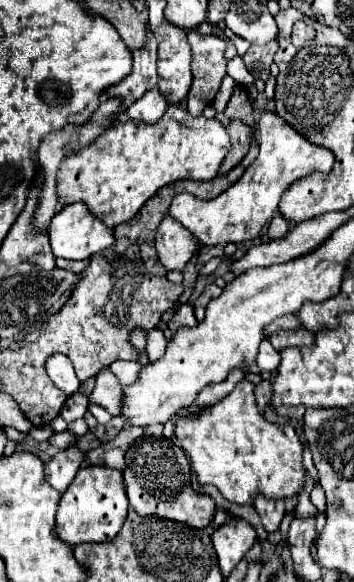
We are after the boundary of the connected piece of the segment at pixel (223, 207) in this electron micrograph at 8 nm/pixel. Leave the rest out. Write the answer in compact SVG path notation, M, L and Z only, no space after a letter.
M265 111L257 127L259 155L237 183L211 201L201 201L189 193L179 193L173 197L169 215L189 229L201 241L201 245L227 245L255 239L263 225L277 213L279 199L293 181L305 177L311 171L327 173L333 167L335 155L331 149L307 141L275 111Z

